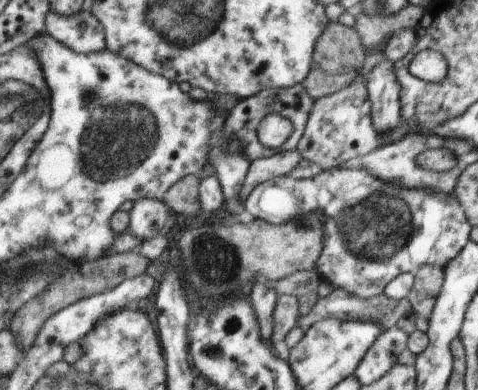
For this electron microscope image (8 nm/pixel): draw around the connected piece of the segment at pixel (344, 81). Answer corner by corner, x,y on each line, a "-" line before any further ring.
330,23
326,28
326,32
318,40
310,73
303,82
309,94
312,94
313,98
318,100
351,86
363,68
363,52
363,43
355,27

